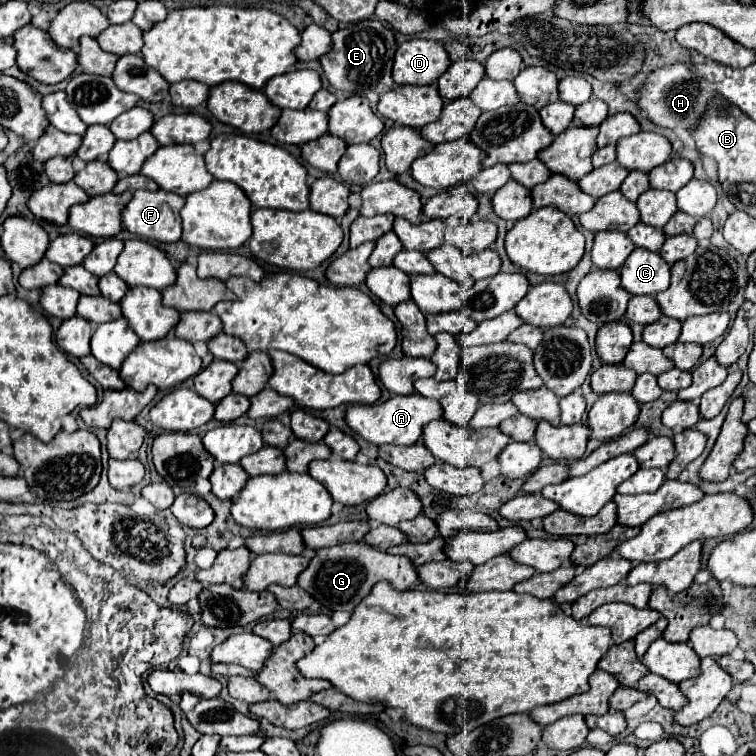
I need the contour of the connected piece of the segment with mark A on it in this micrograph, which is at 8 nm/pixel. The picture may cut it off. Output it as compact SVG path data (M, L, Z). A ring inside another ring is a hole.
M418 393L404 395L404 397L390 397L386 403L374 403L374 405L348 405L346 411L346 423L348 427L358 433L362 439L374 443L374 445L414 445L422 437L422 427L434 419L442 417L442 407L438 401L422 397Z

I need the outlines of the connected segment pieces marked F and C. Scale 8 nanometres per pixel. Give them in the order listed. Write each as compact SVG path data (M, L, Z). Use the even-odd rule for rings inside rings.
M138 189L132 201L122 211L124 227L144 239L160 243L176 243L182 237L180 207L184 197L170 191L144 191Z
M634 249L622 265L622 287L632 295L656 295L670 285L670 267L660 257L646 249Z

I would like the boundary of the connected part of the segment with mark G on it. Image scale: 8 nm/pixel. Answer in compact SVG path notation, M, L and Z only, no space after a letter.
M358 541L340 543L318 551L306 571L298 575L296 585L310 593L314 601L318 601L330 611L352 611L370 593L370 587L374 587L374 583L378 581L388 581L396 591L406 591L412 583L418 581L418 573L408 557L388 555L376 547Z

